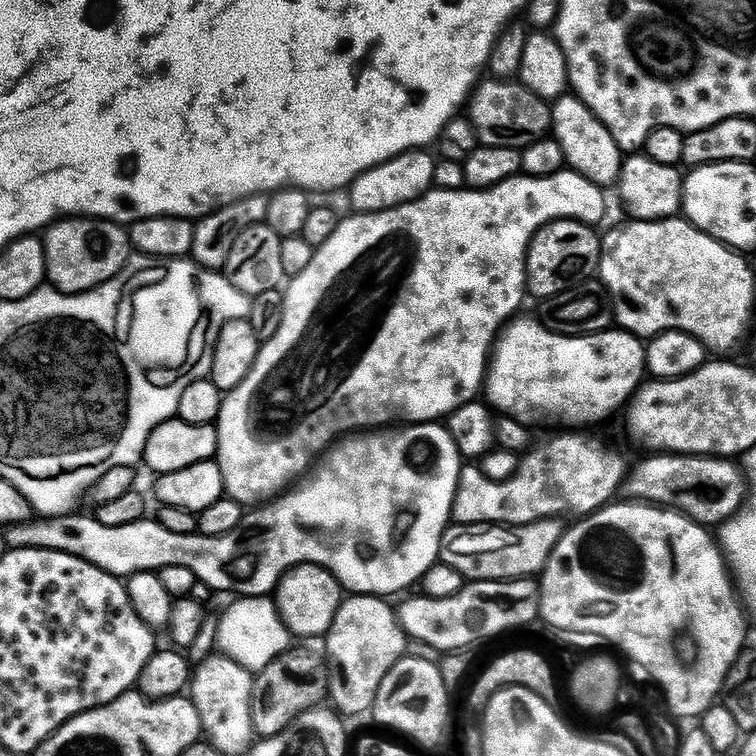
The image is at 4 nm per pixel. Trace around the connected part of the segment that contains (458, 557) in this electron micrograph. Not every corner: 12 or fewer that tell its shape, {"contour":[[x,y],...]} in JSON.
{"contour":[[453,523],[439,563],[465,581],[543,573],[566,528]]}

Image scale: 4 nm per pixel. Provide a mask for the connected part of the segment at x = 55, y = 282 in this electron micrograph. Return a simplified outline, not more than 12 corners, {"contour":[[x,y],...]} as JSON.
{"contour":[[61,218],[42,236],[47,283],[81,296],[134,249],[121,225]]}

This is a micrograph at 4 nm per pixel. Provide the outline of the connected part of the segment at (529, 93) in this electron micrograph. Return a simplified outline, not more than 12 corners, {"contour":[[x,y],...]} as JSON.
{"contour":[[516,78],[481,79],[466,119],[485,148],[525,149],[549,101]]}

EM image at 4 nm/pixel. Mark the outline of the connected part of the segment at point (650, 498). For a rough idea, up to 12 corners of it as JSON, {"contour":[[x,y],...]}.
{"contour":[[652,454],[623,491],[719,526],[750,491],[739,463]]}

